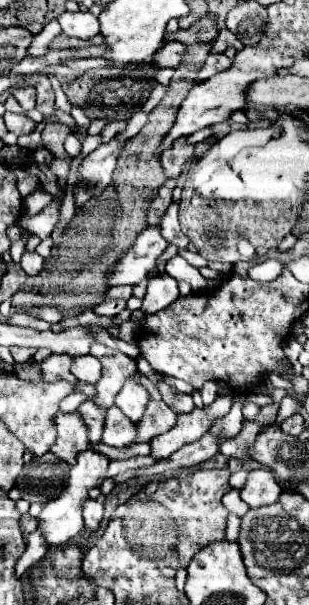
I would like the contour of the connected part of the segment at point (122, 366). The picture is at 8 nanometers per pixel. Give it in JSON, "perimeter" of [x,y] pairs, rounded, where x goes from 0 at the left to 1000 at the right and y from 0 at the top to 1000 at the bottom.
{"perimeter":[[[362,583],[324,590],[324,600],[330,600],[330,623],[304,636],[311,653],[298,663],[317,673],[350,676],[369,669],[369,653],[388,646],[388,636],[401,636],[401,630],[440,617],[440,597],[401,583]]]}

